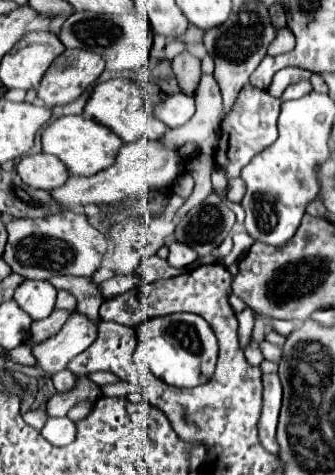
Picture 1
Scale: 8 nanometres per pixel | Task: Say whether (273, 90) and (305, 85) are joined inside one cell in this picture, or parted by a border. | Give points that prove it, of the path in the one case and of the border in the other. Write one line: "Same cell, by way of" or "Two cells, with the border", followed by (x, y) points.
Two cells, with the border (280, 99), (280, 97), (283, 95), (283, 92), (291, 84), (294, 84), (295, 82), (300, 82), (301, 80), (310, 80)

